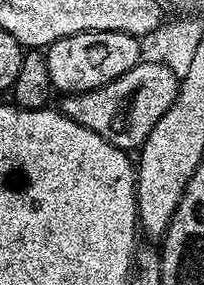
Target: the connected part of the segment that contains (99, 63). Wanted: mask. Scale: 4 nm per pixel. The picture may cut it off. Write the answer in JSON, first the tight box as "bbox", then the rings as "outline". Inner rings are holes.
{"bbox":[44,30,141,94],"outline":[[[92,30],[75,36],[63,36],[44,51],[47,70],[51,72],[54,91],[66,94],[82,94],[99,88],[127,72],[141,61],[139,41],[132,34]]]}

